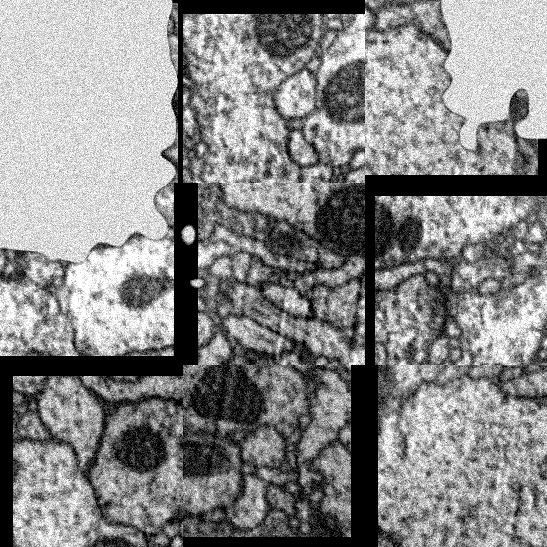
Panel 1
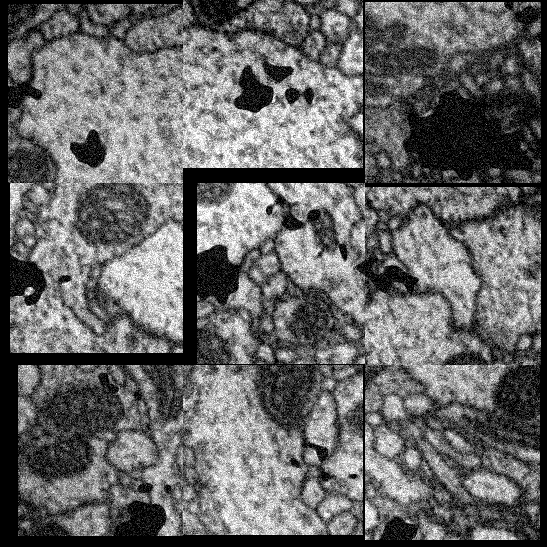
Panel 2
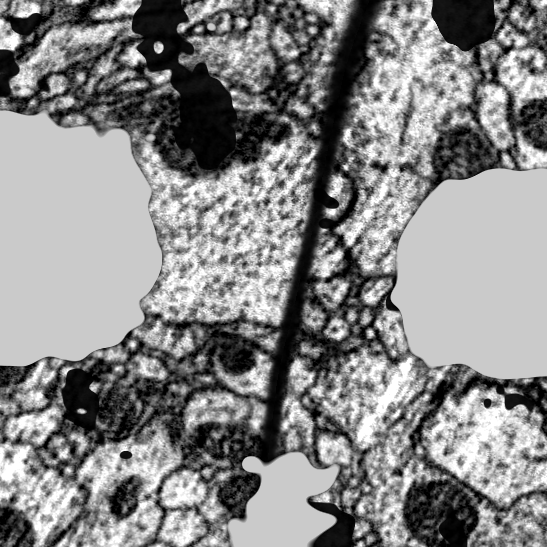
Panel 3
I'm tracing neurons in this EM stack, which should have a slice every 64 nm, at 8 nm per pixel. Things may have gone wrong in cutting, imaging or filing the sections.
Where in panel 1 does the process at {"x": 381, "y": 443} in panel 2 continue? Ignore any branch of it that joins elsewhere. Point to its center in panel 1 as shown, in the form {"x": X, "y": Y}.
{"x": 242, "y": 262}

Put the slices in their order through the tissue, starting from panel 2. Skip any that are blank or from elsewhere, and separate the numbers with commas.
2, 3, 1

